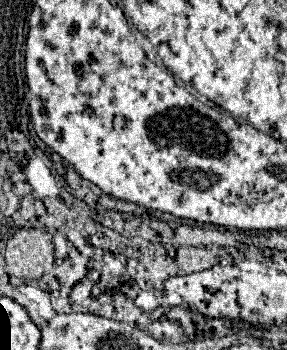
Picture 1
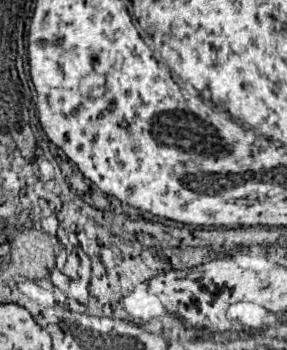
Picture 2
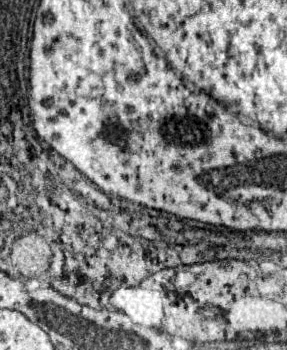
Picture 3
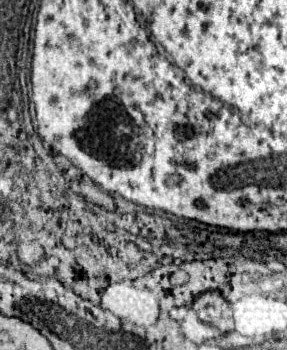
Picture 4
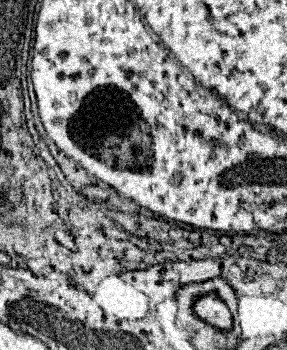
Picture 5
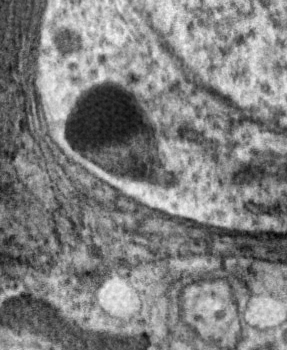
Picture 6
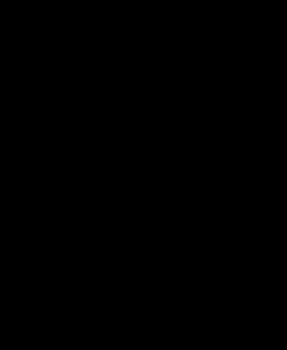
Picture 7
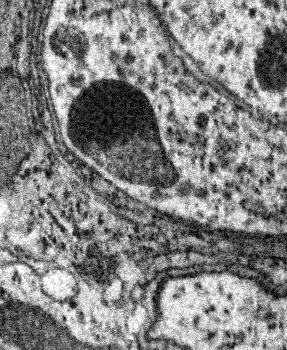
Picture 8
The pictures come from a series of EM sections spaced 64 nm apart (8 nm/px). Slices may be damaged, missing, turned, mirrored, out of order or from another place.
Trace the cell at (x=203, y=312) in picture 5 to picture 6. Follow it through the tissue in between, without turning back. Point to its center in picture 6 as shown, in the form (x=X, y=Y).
(x=208, y=308)

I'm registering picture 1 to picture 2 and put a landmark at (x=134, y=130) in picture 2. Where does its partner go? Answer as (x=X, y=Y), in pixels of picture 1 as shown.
(x=137, y=131)

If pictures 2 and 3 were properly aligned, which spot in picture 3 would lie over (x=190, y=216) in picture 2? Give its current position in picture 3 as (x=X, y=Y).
(x=194, y=212)

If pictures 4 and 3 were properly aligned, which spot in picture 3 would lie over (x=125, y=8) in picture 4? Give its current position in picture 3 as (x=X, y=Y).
(x=125, y=8)

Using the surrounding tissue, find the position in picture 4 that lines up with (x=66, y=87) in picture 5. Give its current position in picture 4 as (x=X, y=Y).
(x=66, y=90)

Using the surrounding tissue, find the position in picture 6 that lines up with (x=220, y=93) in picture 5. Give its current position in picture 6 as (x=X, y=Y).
(x=220, y=95)

